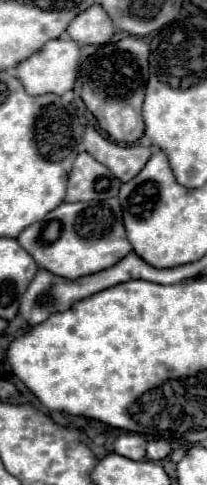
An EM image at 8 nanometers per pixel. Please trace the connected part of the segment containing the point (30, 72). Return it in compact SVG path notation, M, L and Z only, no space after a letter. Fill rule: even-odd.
M56 38L50 40L48 44L44 44L44 48L40 48L40 52L32 54L28 60L24 60L16 70L18 70L18 78L24 84L26 92L32 96L38 94L58 94L62 96L64 92L72 90L76 84L76 76L78 76L78 60L80 60L80 44L74 42L72 38Z

